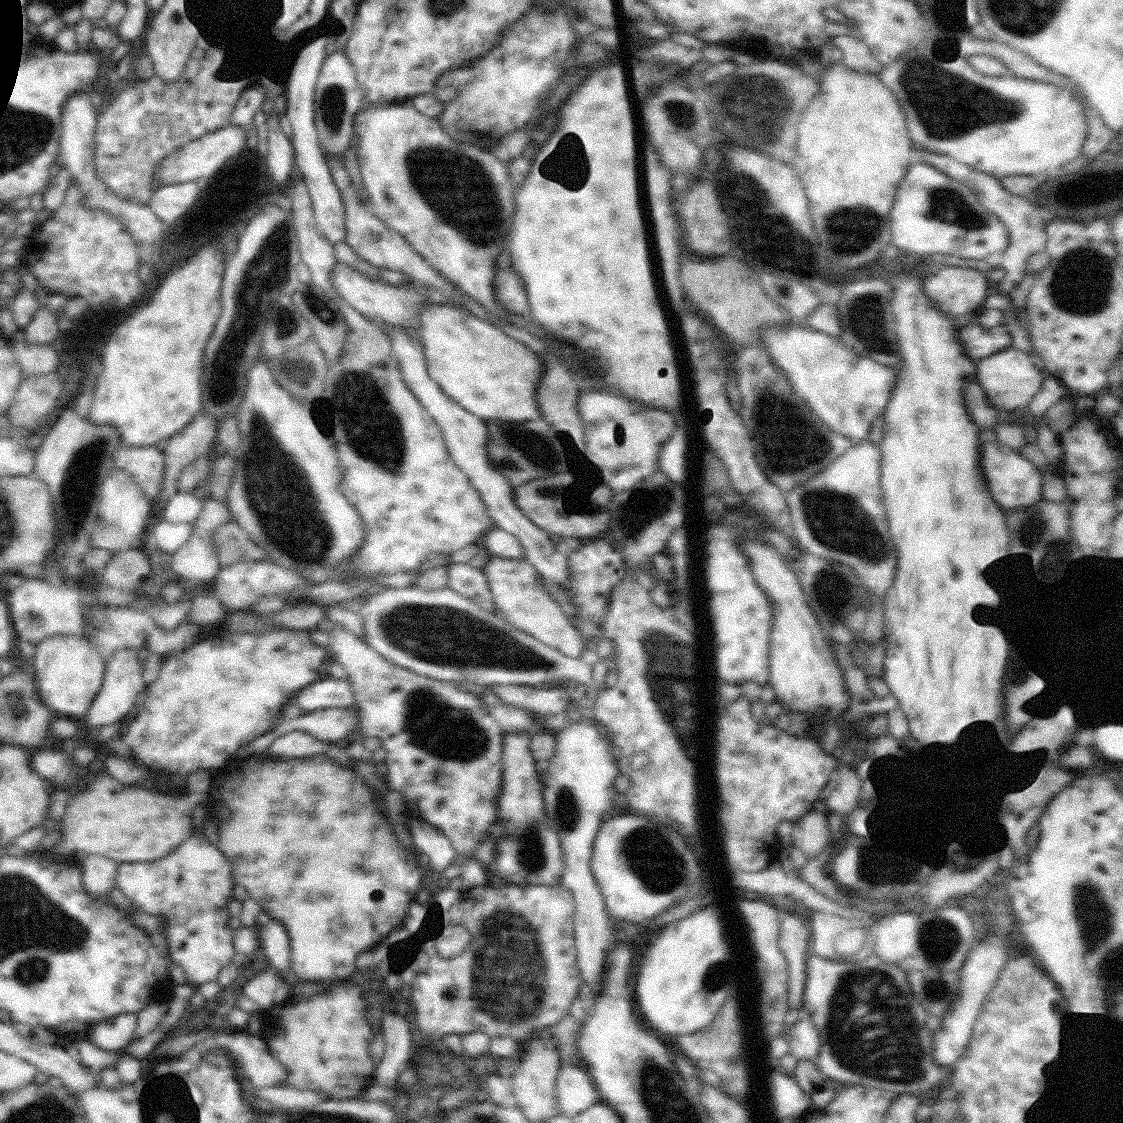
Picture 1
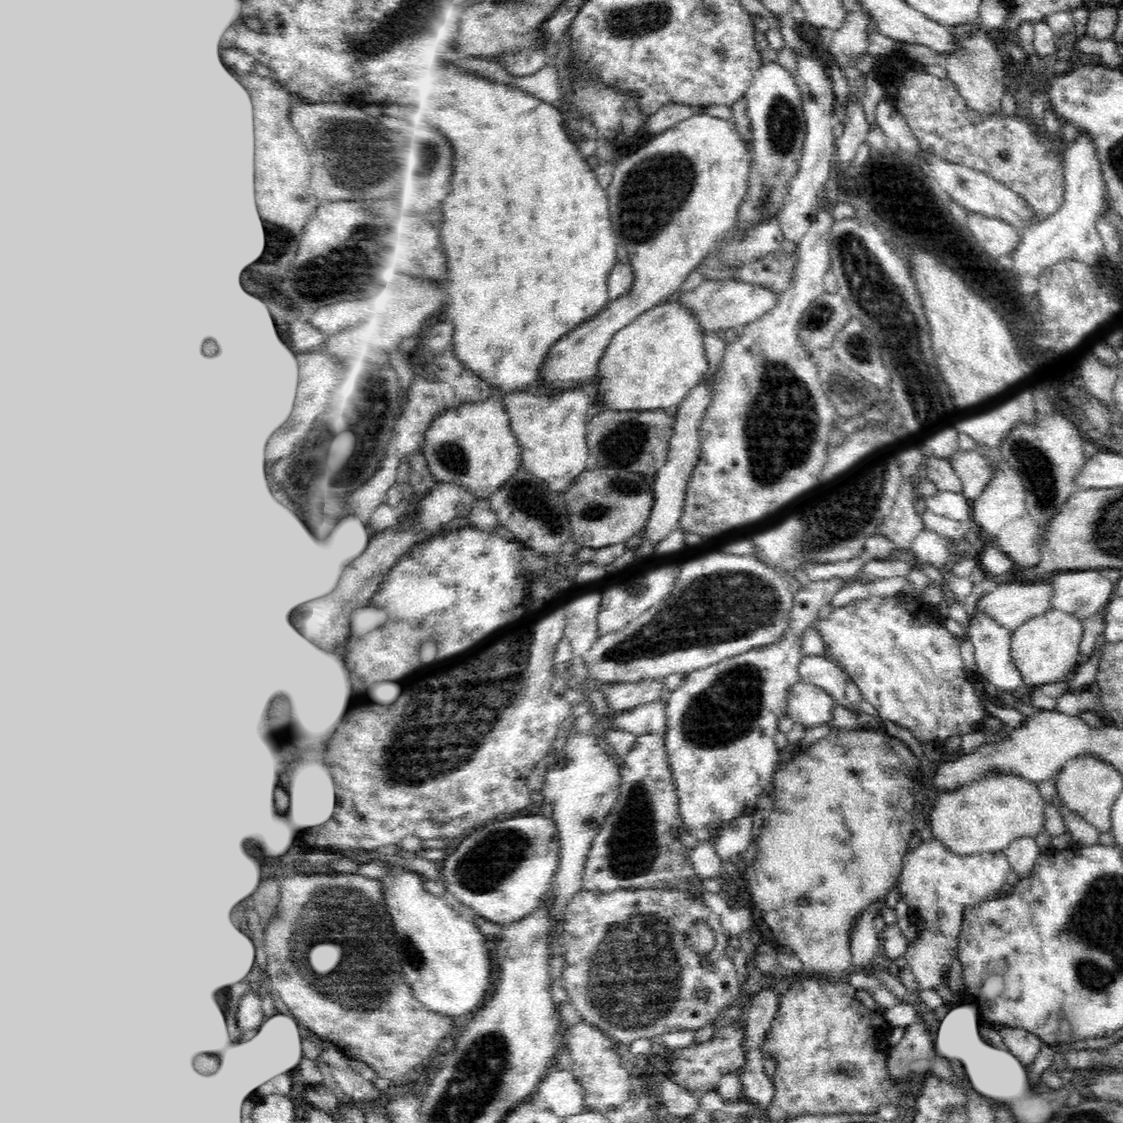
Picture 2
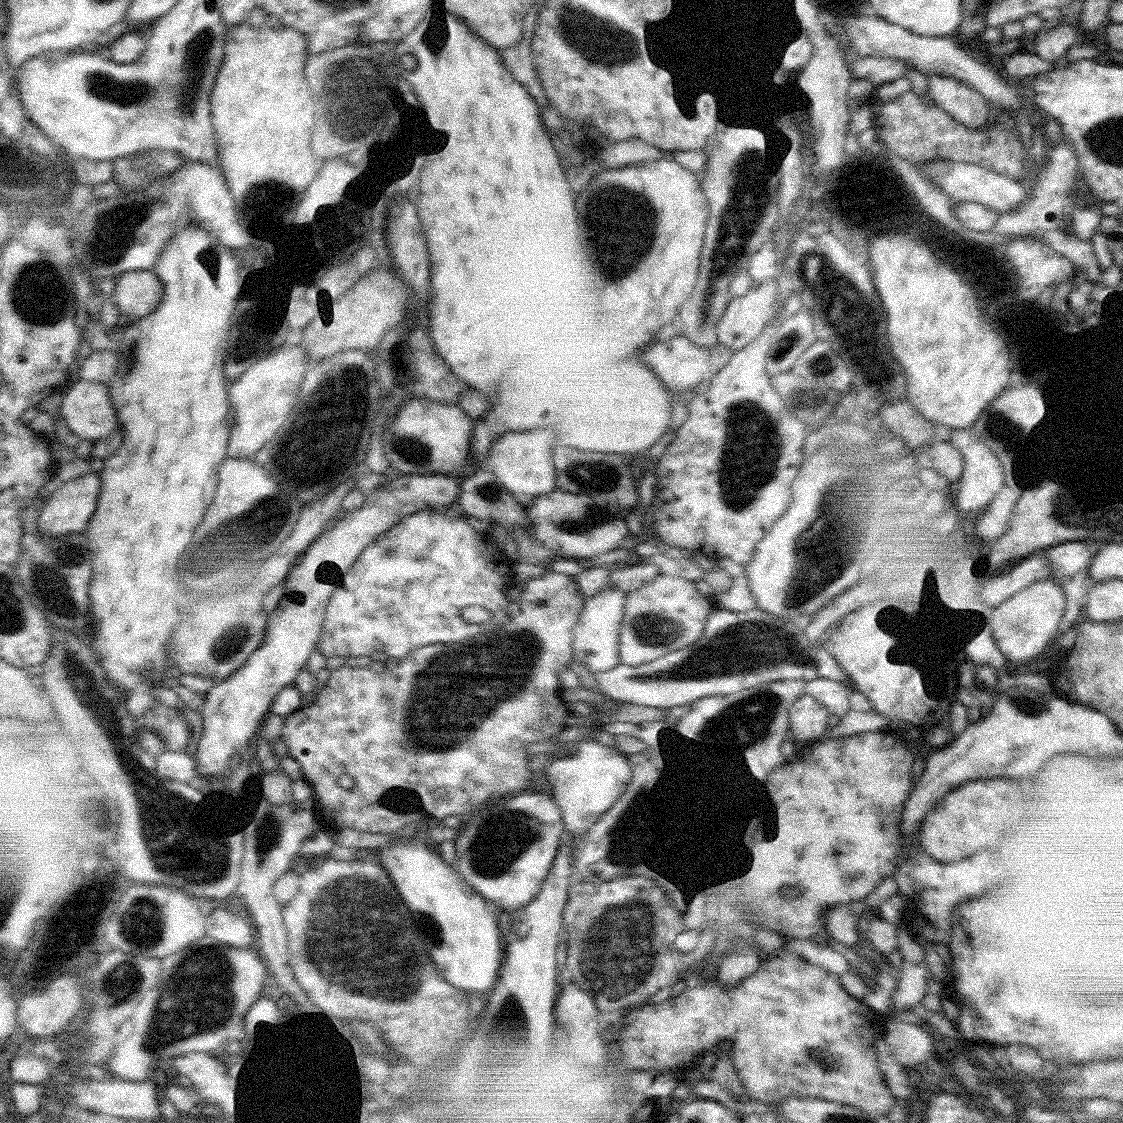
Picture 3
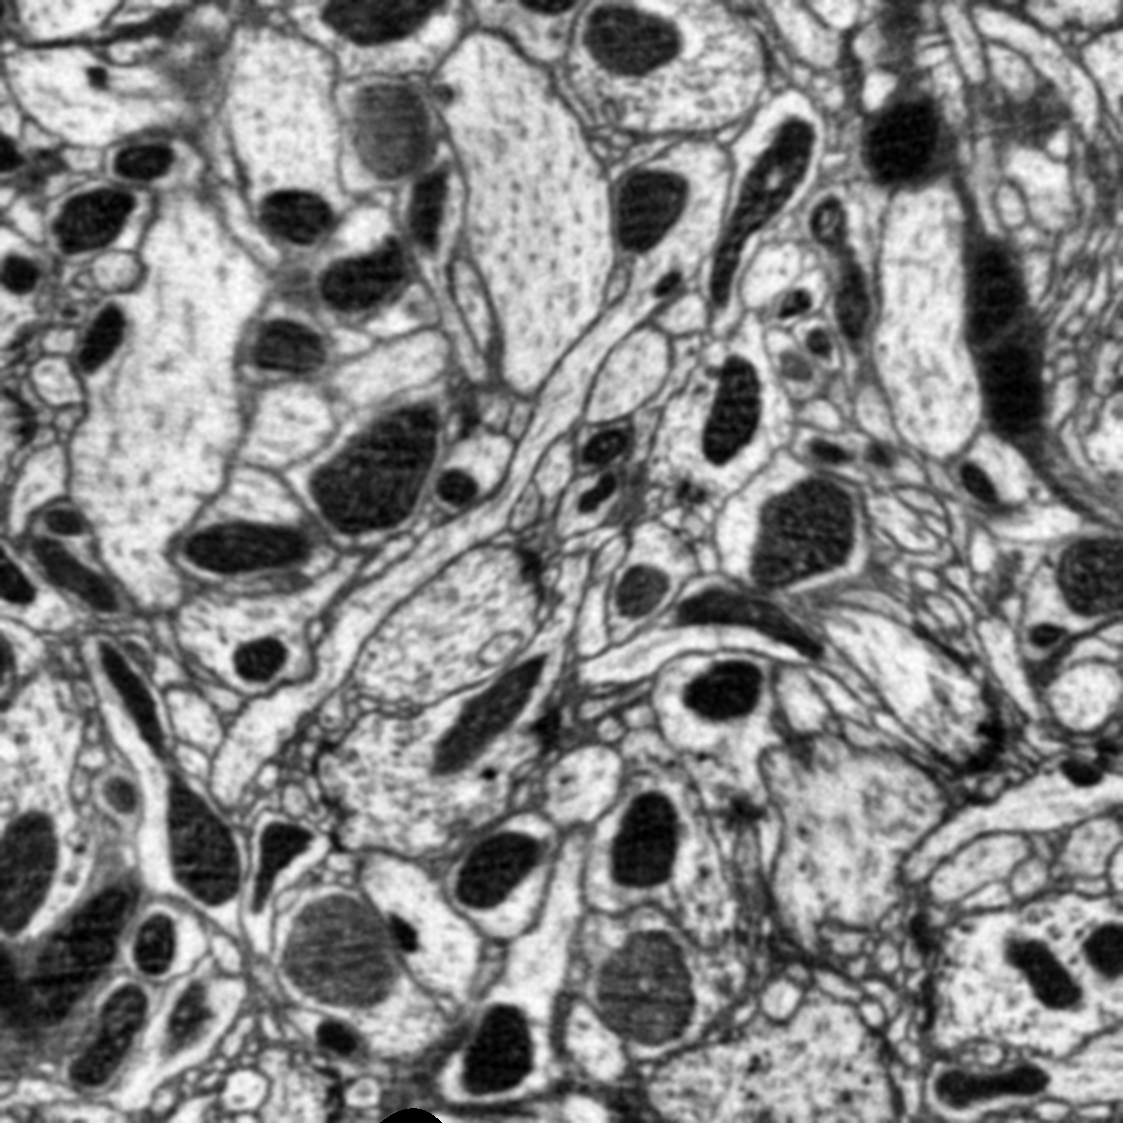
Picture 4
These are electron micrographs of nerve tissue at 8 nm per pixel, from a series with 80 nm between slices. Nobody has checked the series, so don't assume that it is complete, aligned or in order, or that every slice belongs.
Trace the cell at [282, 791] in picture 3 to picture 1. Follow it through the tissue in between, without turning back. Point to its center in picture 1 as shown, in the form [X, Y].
[811, 833]

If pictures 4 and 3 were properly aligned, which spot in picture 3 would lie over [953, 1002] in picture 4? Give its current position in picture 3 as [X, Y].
[970, 988]

